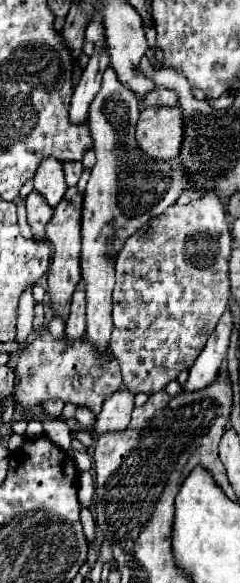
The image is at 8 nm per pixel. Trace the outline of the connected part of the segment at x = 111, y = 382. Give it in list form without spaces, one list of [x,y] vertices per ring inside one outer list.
[[[48,328],[40,330],[38,336],[28,342],[16,364],[16,402],[22,408],[36,406],[38,402],[46,402],[48,398],[60,398],[64,402],[72,402],[76,406],[86,406],[94,414],[102,410],[102,402],[112,392],[120,390],[120,368],[114,356],[98,356],[90,344],[86,344],[86,336],[78,340],[78,344],[66,344],[66,336],[54,338]]]

